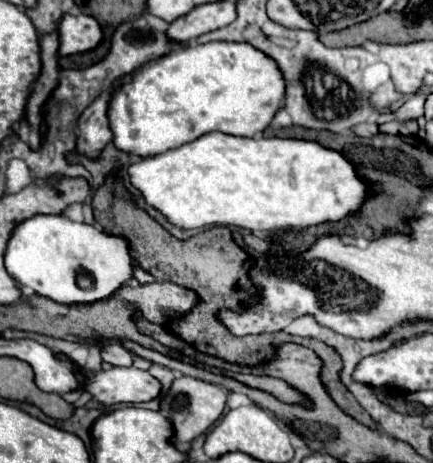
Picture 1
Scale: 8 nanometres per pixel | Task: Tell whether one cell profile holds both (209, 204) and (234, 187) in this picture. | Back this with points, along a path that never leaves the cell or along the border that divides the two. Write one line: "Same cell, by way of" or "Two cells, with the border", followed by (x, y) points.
Same cell, by way of (206, 190)

